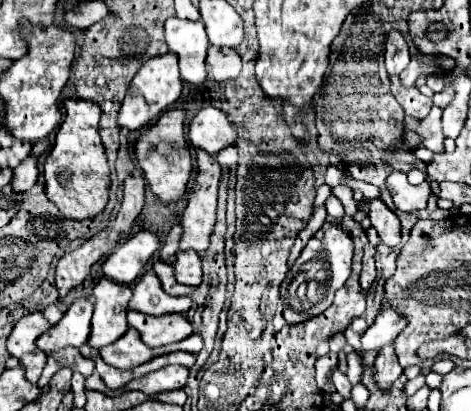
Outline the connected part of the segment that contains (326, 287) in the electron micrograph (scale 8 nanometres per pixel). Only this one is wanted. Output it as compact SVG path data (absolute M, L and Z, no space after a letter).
M323 224L323 228L311 236L301 256L289 268L287 284L281 284L279 288L283 300L283 318L287 320L287 324L301 324L305 320L311 320L333 304L335 292L351 276L351 258L353 258L351 236L339 226Z

